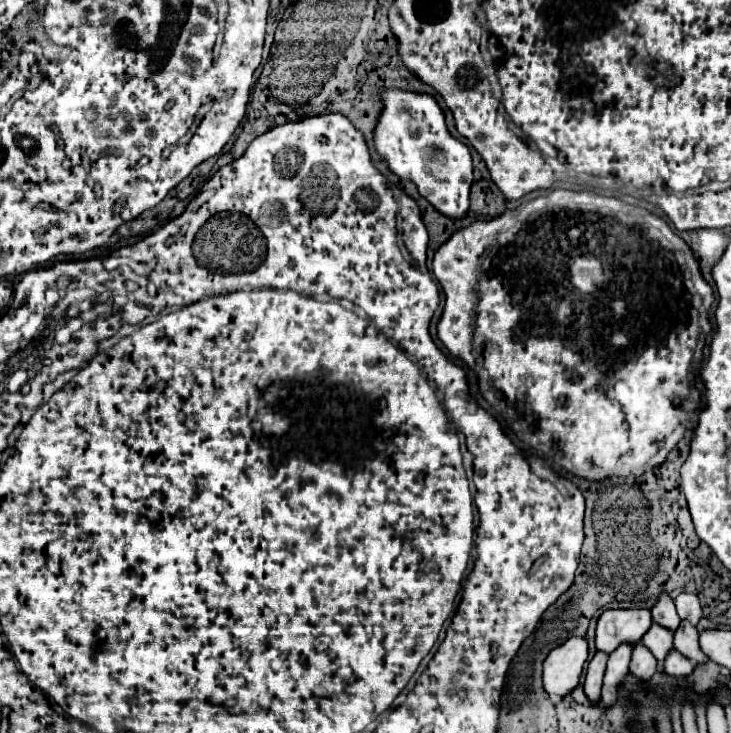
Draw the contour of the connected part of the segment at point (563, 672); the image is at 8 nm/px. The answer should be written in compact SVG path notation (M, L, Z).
M571 636L565 644L553 648L543 662L543 686L549 694L567 694L581 680L583 664L589 656L587 640Z

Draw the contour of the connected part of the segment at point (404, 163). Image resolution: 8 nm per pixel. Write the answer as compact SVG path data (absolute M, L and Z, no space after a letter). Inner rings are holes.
M381 88L379 90L383 110L379 112L377 126L373 132L373 142L377 154L387 162L387 168L401 180L411 180L415 182L419 194L427 198L441 214L451 216L451 218L463 218L463 214L469 208L469 188L473 182L473 166L471 166L471 154L469 148L451 136L445 124L445 112L437 104L437 100L431 94L417 94L411 90L401 90L401 88Z

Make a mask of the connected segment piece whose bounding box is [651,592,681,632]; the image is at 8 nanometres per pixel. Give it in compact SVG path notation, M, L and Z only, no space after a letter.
M661 592L661 596L657 598L657 604L651 608L651 614L653 614L653 622L657 622L665 628L671 628L673 632L681 622L681 618L675 610L675 604L667 592Z

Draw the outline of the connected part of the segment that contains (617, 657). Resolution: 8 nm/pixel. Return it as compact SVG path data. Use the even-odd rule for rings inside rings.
M621 644L609 654L607 660L607 672L603 680L603 692L601 692L601 704L609 706L617 696L617 686L625 680L629 672L629 660L631 660L631 644Z

